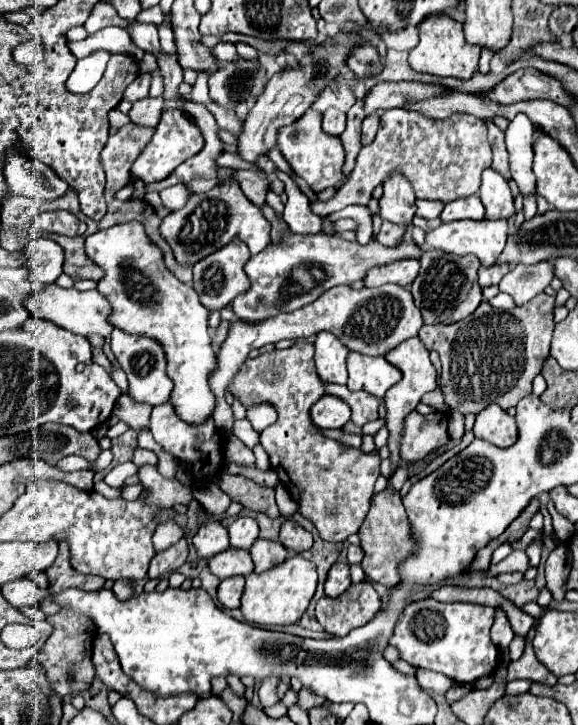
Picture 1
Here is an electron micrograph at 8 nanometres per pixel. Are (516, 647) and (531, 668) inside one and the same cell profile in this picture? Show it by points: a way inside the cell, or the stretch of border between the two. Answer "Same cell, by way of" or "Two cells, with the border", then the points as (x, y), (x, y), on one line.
Two cells, with the border (511, 662), (518, 661), (523, 656), (527, 644)

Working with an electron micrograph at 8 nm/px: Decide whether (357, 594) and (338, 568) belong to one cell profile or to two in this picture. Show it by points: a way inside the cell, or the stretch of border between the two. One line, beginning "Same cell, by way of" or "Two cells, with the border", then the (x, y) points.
Two cells, with the border (325, 596), (330, 598), (337, 598), (339, 597), (339, 595), (342, 595), (345, 591), (347, 591), (347, 589), (352, 584)

